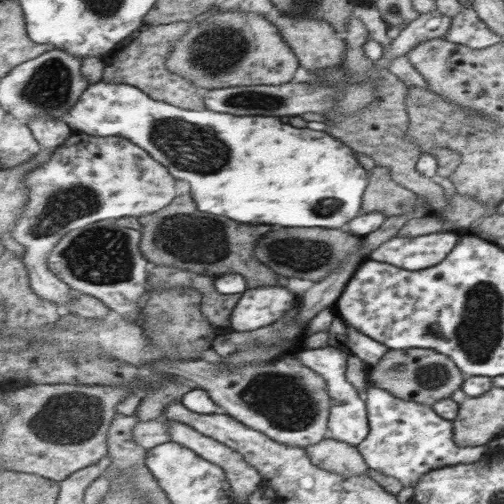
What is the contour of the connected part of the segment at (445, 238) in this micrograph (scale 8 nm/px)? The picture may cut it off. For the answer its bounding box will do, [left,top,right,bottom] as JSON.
[368,232,457,270]

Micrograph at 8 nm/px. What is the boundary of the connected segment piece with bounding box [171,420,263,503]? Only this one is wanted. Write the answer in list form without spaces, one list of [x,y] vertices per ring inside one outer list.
[[[171,422],[173,442],[179,442],[225,470],[227,481],[231,486],[233,497],[240,498],[241,503],[261,486],[263,477],[258,468],[247,463],[243,453],[195,430],[191,425]]]

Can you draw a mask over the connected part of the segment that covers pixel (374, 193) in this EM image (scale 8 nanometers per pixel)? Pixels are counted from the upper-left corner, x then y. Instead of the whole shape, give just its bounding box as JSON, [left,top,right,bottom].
[362,165,417,217]

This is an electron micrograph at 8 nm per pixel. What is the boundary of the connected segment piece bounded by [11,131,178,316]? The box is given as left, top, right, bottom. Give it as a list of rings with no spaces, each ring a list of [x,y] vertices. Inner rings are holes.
[[[80,131],[73,132],[63,146],[52,152],[51,158],[43,166],[27,174],[25,181],[29,187],[29,204],[25,204],[23,214],[12,227],[11,235],[26,247],[23,262],[30,272],[30,285],[44,300],[57,304],[61,316],[75,314],[72,307],[76,304],[76,296],[71,293],[73,289],[51,272],[47,265],[46,258],[54,251],[55,246],[76,228],[125,216],[140,219],[162,211],[178,198],[177,179],[166,165],[155,160],[145,148],[123,136],[91,136]]]

